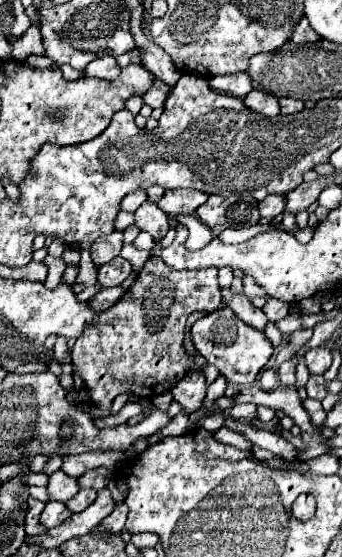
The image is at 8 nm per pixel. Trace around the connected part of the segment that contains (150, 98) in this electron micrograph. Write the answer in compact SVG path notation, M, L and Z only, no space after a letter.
M154 80L152 86L146 90L146 94L142 94L144 104L148 104L150 108L162 108L166 98L168 98L168 88L164 88L164 84L160 84L160 80Z

